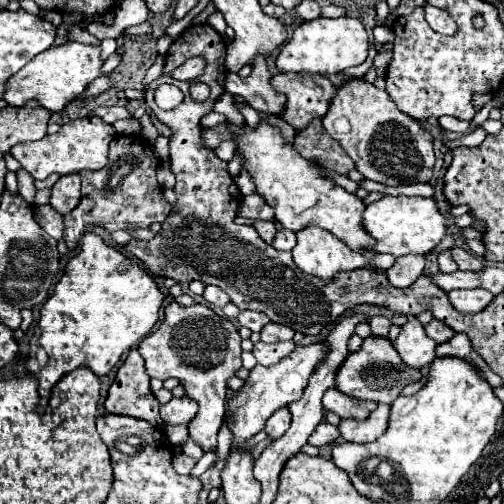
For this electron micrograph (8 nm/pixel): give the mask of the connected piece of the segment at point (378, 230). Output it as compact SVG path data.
M382 196L366 206L364 212L364 228L376 240L374 250L392 256L428 254L440 240L446 238L448 224L448 214L438 210L436 200L422 196Z

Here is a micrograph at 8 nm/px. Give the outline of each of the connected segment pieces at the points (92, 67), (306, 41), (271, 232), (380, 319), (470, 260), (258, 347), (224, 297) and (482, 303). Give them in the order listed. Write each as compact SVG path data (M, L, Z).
M78 42L50 46L48 50L40 52L36 58L32 58L20 72L16 72L6 82L6 90L4 90L2 98L12 106L24 106L28 100L38 100L50 112L60 112L74 96L82 94L84 88L94 78L102 76L100 68L102 68L100 46L86 46L86 44L78 44Z
M316 18L302 22L294 28L292 38L282 46L276 68L280 72L306 72L306 74L338 74L350 66L358 66L368 56L368 34L360 20L354 18Z
M254 220L252 226L256 228L256 232L270 244L276 236L276 228L274 228L274 222L272 220Z
M376 316L370 320L370 328L372 328L372 336L376 338L388 338L388 330L390 330L390 320L384 316Z
M454 246L454 248L450 248L450 252L452 252L452 258L454 258L454 262L458 264L458 268L460 268L460 270L472 270L472 272L480 272L480 270L484 268L482 260L480 260L478 256L472 256L472 254L470 254L470 252L466 252L464 248Z
M288 340L288 342L274 342L274 344L258 342L258 344L254 344L252 354L256 356L258 364L270 366L270 364L280 362L284 356L288 356L288 354L294 350L294 346L296 346L296 344L294 344L292 340Z
M206 286L206 290L204 290L202 296L204 296L206 302L210 302L210 304L214 304L218 308L222 308L222 306L226 306L230 302L228 294L224 290L220 290L218 286Z
M474 288L474 290L450 290L448 298L458 312L476 314L476 312L484 310L492 302L494 296L488 290Z

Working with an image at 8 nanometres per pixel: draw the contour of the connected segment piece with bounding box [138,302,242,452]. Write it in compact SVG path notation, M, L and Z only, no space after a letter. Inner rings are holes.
M170 302L164 308L164 320L140 342L138 352L146 360L146 372L150 378L178 378L186 396L198 402L198 414L188 424L190 436L204 452L216 450L216 436L226 418L228 380L236 376L236 370L242 366L240 334L234 324L204 304L186 308L178 302Z

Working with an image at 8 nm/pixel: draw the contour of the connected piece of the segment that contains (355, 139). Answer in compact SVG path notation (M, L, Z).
M350 80L340 86L322 124L328 136L354 160L356 170L364 178L386 186L430 182L436 162L432 134L426 132L414 118L400 112L390 96L384 90L378 90L374 84Z

